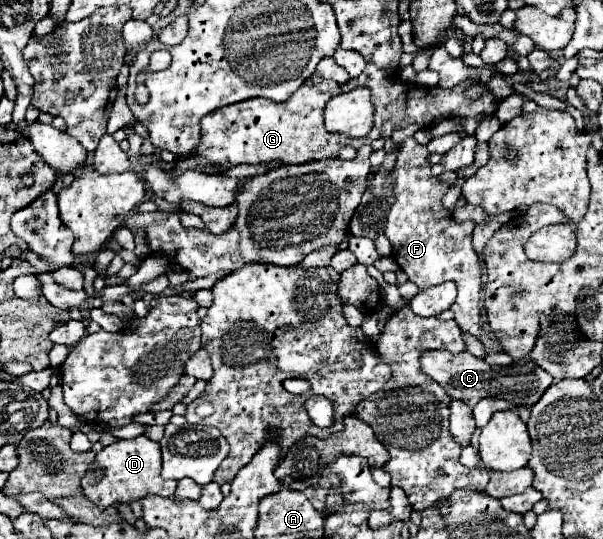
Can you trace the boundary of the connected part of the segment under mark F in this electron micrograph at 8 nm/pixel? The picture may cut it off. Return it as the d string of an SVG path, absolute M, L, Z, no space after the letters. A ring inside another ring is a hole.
M405 138L397 150L397 160L391 170L391 178L395 180L393 192L395 202L391 206L385 236L393 244L393 258L401 266L401 270L409 276L441 276L443 280L457 282L459 294L453 302L451 310L455 314L455 322L465 334L479 338L481 334L481 264L479 256L471 246L471 232L475 228L473 222L457 224L453 214L443 208L441 196L449 190L449 184L441 184L437 176L431 174L431 166L427 164L429 152L425 146L417 144L415 138ZM421 272L421 274L417 274Z

